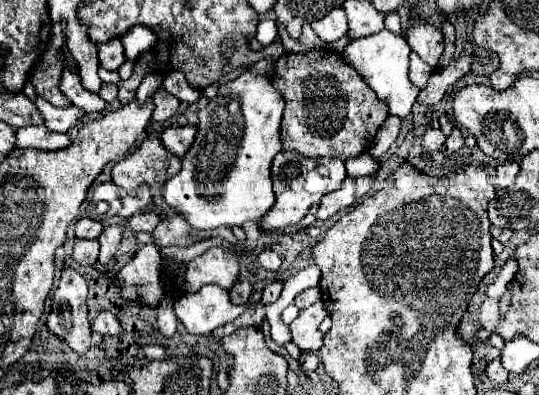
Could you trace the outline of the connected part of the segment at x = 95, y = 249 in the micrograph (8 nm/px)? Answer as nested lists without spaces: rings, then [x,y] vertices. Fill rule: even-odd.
[[[77,239],[75,241],[73,257],[81,265],[95,265],[97,255],[99,255],[99,241],[89,241],[89,239]]]

